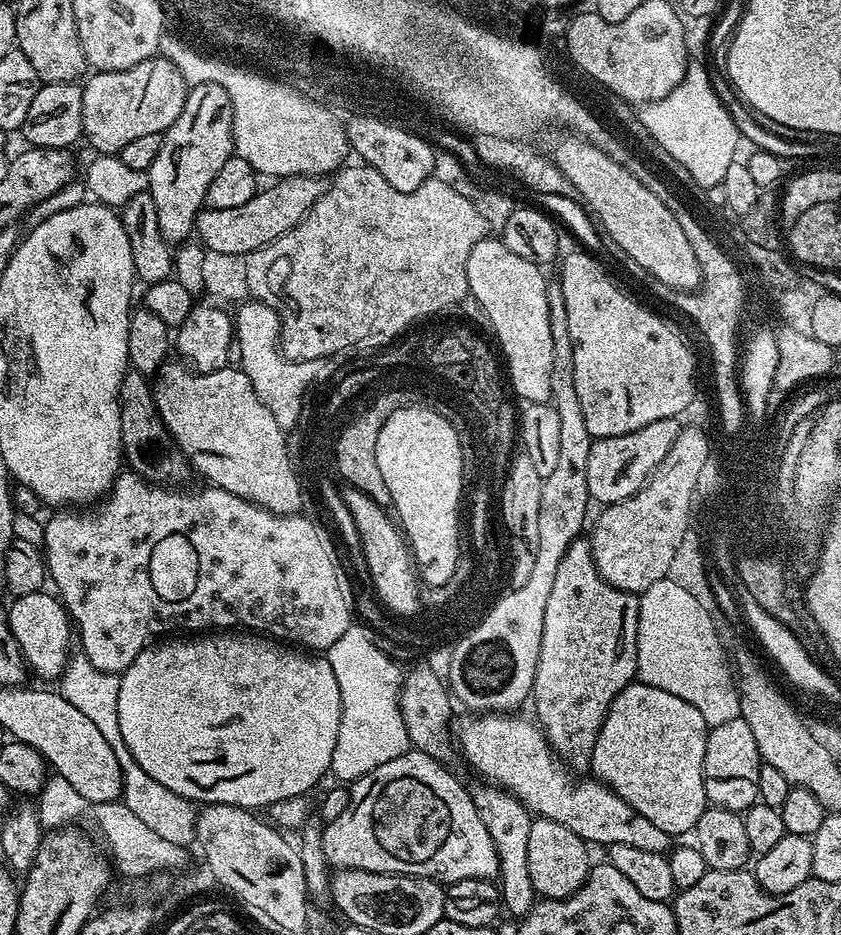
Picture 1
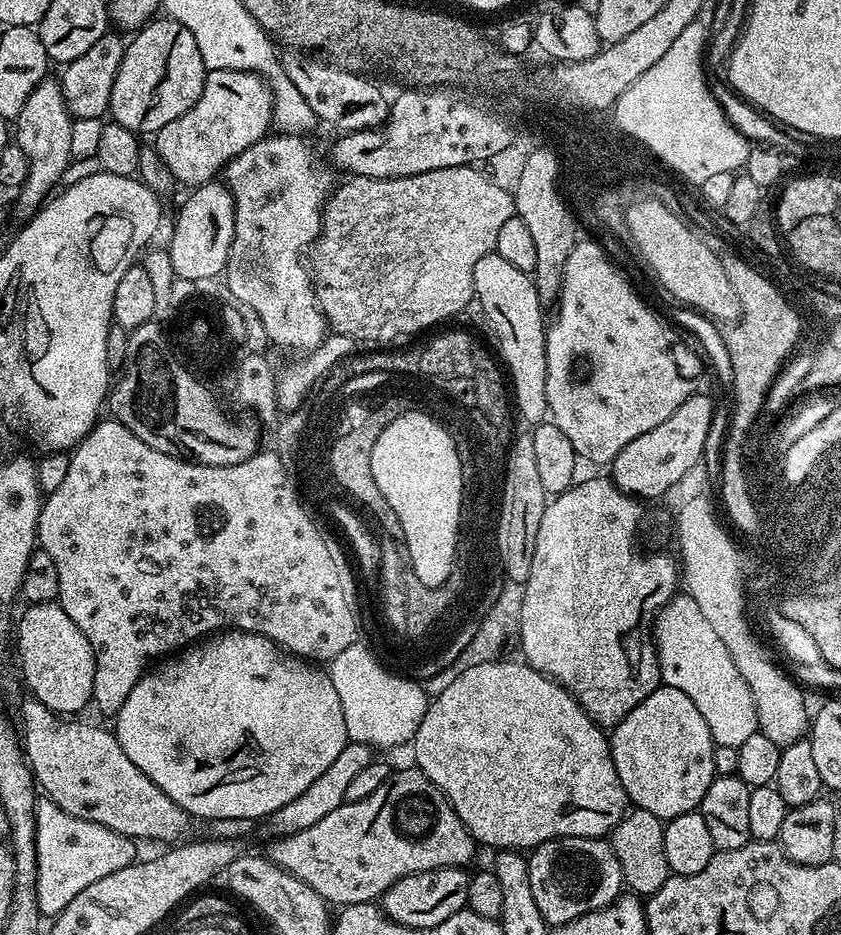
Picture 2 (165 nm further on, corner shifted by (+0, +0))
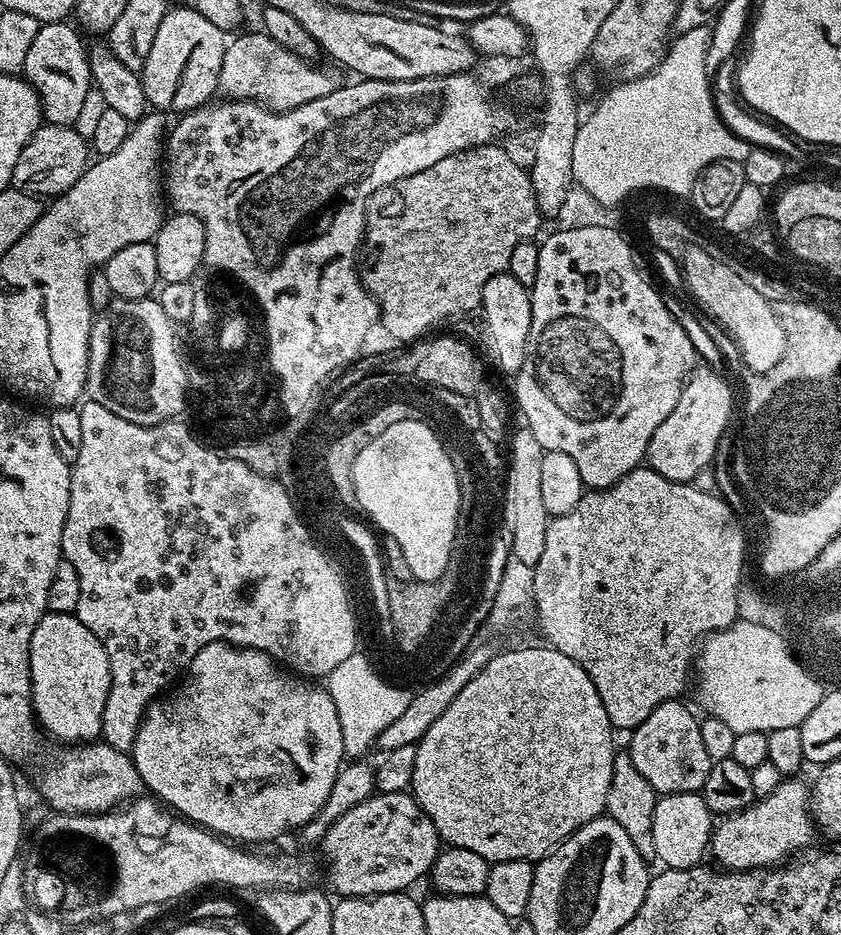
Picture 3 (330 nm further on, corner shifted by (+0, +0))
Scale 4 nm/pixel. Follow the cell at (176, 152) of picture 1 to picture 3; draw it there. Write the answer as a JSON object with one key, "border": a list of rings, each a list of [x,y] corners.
{"border":[[[263,30],[248,32],[245,36],[238,37],[233,44],[231,41],[224,49],[219,91],[224,92],[225,97],[234,100],[254,100],[266,108],[285,112],[306,102],[314,102],[314,98],[326,98],[326,94],[341,87],[342,80],[339,80],[334,73],[327,72],[324,68],[315,68],[316,66],[313,61],[305,60],[303,56],[291,52],[286,45],[274,42],[274,38],[270,38],[267,32]]]}

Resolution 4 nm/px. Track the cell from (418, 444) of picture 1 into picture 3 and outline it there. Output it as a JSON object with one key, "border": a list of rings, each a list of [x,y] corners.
{"border":[[[403,420],[382,430],[382,434],[375,436],[354,462],[352,477],[359,511],[364,511],[363,515],[377,529],[380,527],[387,539],[402,546],[402,558],[406,558],[406,566],[410,566],[413,581],[434,582],[441,578],[447,568],[447,550],[456,513],[456,481],[453,479],[455,472],[444,443],[423,420]]]}

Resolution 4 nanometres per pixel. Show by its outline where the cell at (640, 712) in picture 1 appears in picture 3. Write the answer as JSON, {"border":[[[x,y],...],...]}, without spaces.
{"border":[[[680,700],[662,702],[639,726],[631,729],[632,741],[626,745],[628,756],[634,762],[638,774],[650,782],[660,796],[700,792],[710,774],[713,760],[702,744],[701,721]]]}

